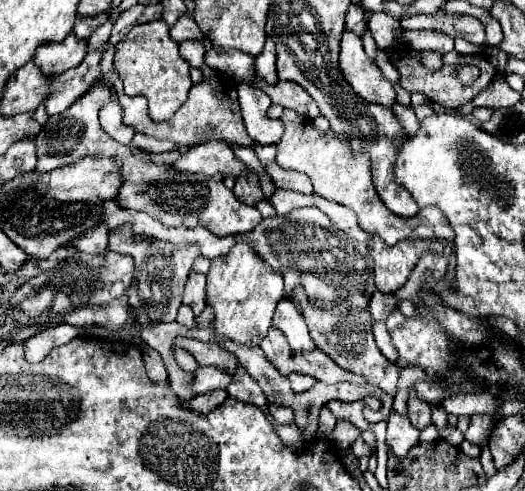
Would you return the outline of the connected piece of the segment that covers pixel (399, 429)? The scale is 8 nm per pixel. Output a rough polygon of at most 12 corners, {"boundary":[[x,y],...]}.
{"boundary":[[390,413],[386,445],[406,457],[420,431],[406,417]]}

